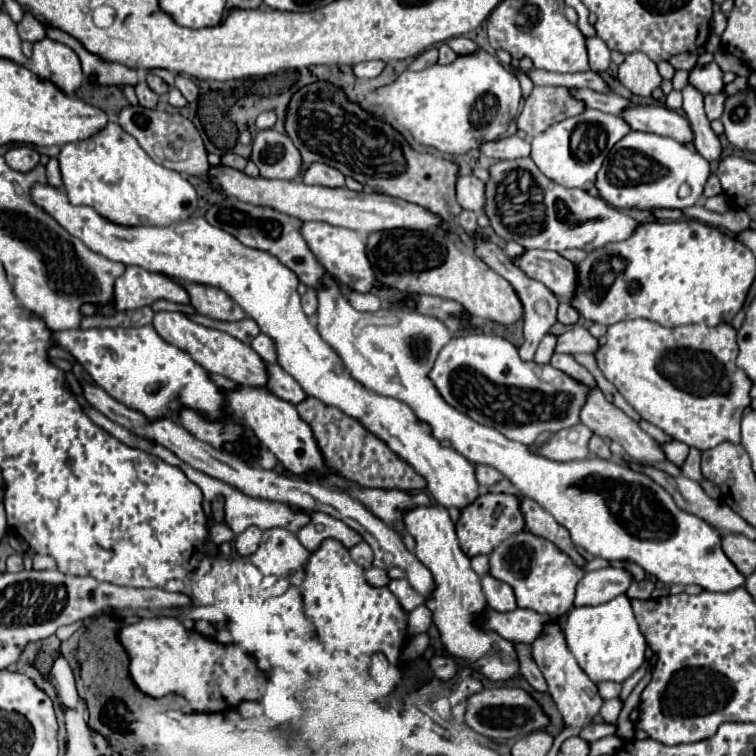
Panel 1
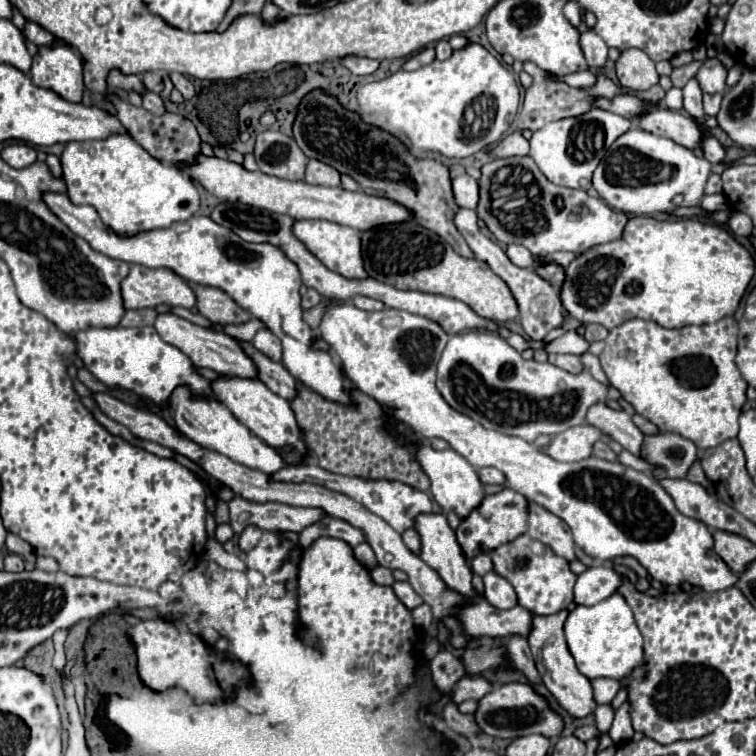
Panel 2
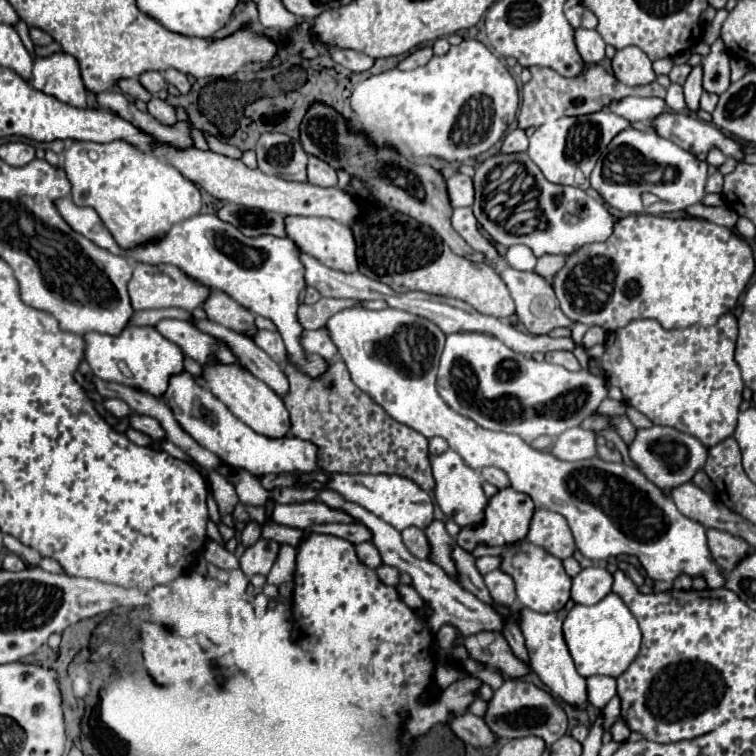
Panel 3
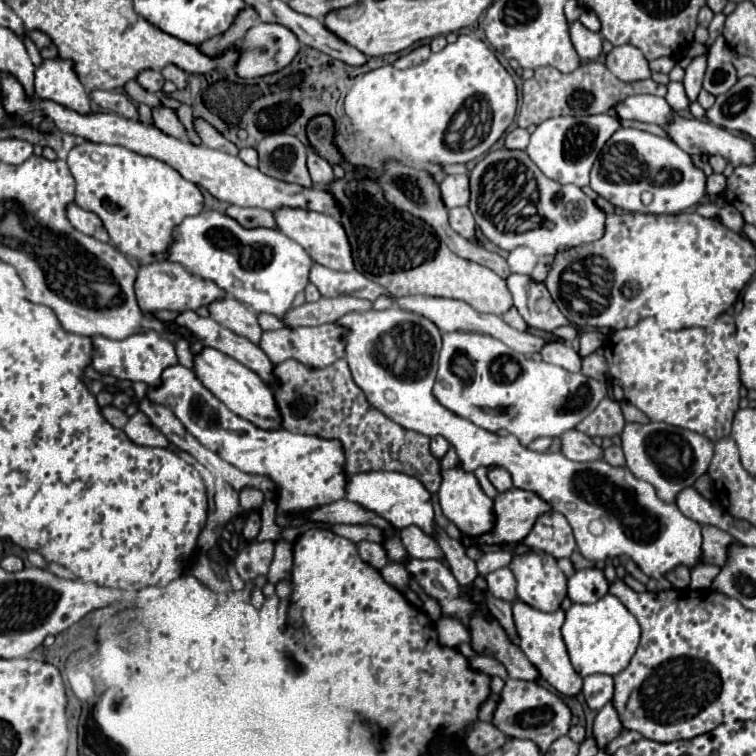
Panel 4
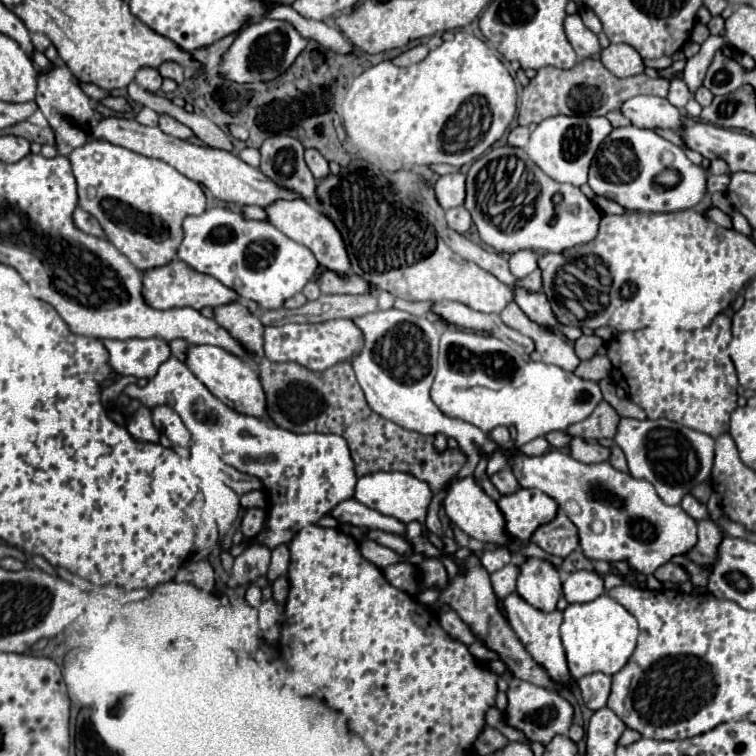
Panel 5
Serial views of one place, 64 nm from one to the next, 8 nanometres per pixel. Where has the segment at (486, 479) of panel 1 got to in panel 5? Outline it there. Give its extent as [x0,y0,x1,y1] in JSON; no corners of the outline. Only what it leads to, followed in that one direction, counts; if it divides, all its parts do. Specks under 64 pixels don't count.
[490,466,520,494]

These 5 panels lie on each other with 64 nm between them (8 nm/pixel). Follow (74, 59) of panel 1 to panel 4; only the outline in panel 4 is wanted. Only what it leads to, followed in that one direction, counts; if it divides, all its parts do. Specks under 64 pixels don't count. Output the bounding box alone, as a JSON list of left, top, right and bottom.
[34,58,90,112]

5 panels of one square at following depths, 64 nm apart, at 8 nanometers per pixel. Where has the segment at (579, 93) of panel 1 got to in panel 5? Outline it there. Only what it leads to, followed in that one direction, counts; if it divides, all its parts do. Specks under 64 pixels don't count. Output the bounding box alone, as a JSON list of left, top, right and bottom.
[622,96,682,128]

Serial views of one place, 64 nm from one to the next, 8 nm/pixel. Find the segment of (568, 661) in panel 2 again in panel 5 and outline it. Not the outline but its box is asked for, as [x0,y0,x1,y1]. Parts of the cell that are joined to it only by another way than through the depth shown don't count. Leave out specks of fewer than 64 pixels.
[504,592,578,688]

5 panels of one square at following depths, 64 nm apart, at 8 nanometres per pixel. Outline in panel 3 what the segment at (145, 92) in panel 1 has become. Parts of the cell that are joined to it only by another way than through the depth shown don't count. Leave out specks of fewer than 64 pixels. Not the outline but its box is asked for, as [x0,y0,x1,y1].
[148,96,176,124]

